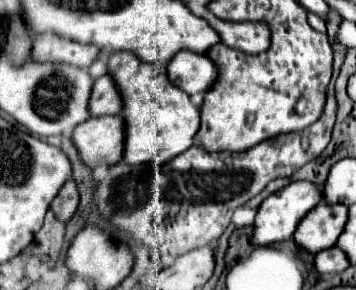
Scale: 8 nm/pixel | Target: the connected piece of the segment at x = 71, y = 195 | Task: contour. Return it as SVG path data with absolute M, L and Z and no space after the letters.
M68 179L68 181L62 185L60 193L54 197L52 203L54 203L54 215L56 215L56 219L58 219L58 221L68 221L68 219L74 215L76 207L78 207L76 183L74 183L72 179Z

